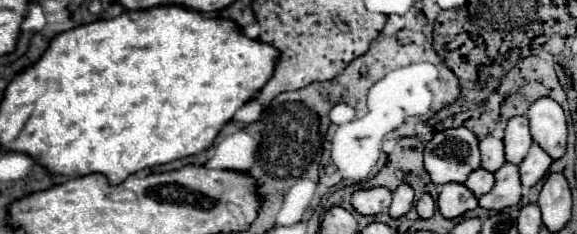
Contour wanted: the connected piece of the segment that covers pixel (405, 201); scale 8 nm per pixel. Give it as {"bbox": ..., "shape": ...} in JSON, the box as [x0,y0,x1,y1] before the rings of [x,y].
{"bbox":[389,184,413,218],"shape":[[[401,184],[395,192],[393,192],[393,202],[389,206],[389,214],[393,218],[403,216],[405,212],[409,212],[409,208],[413,206],[413,188]]]}

